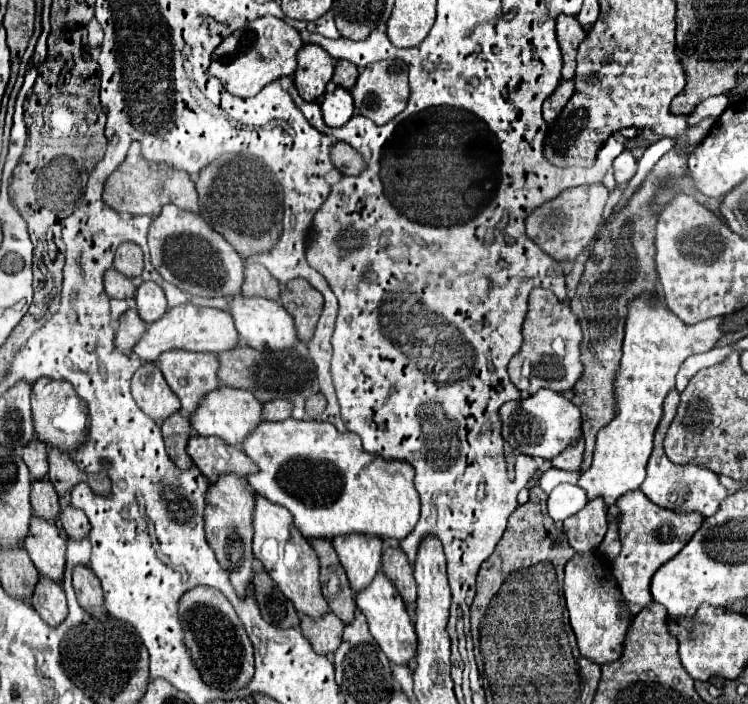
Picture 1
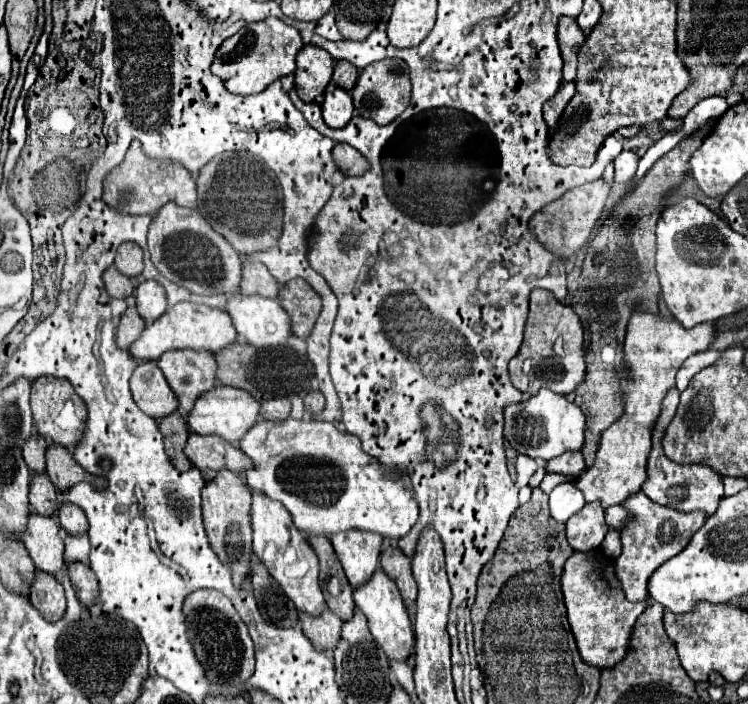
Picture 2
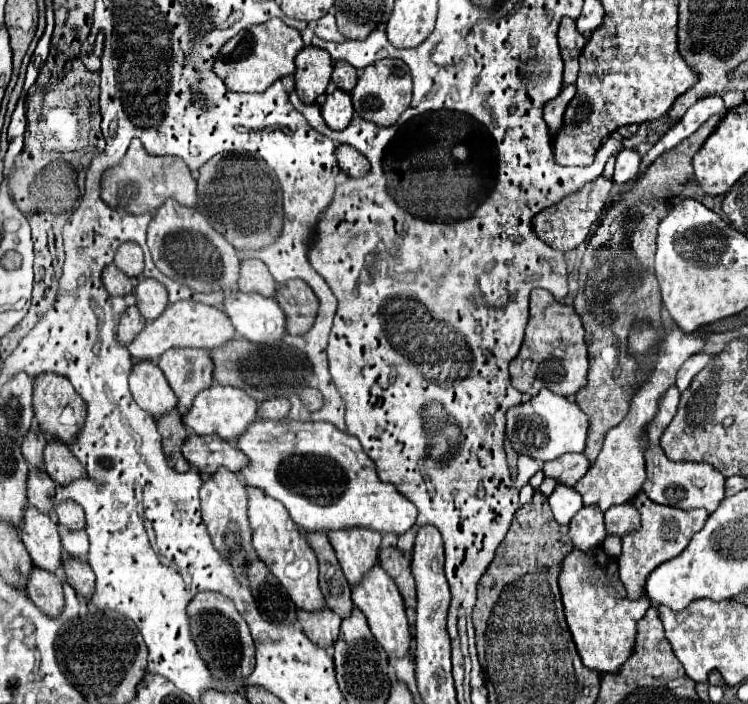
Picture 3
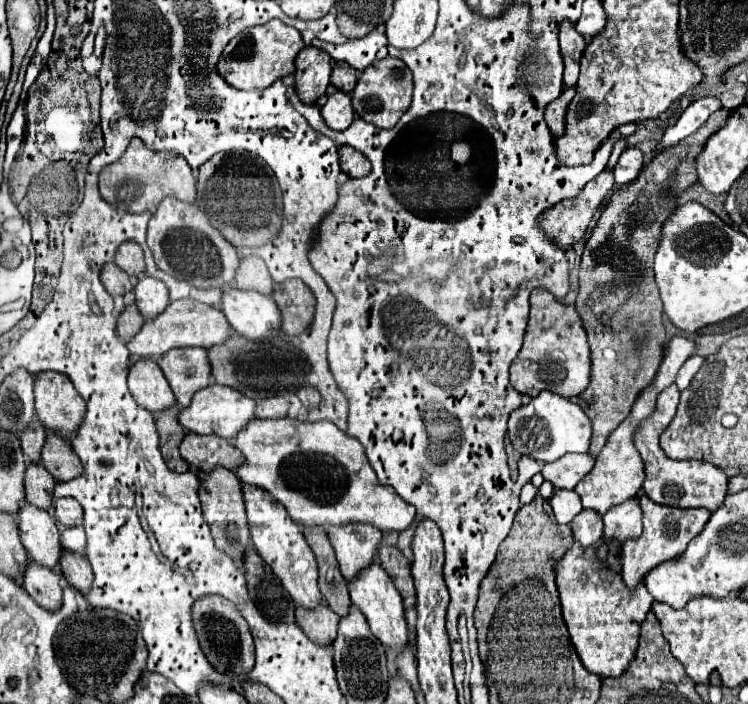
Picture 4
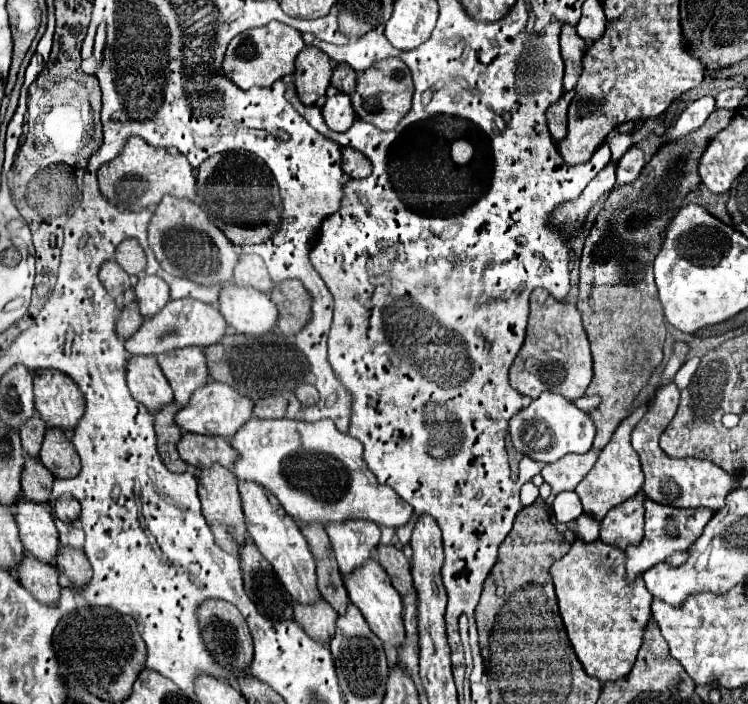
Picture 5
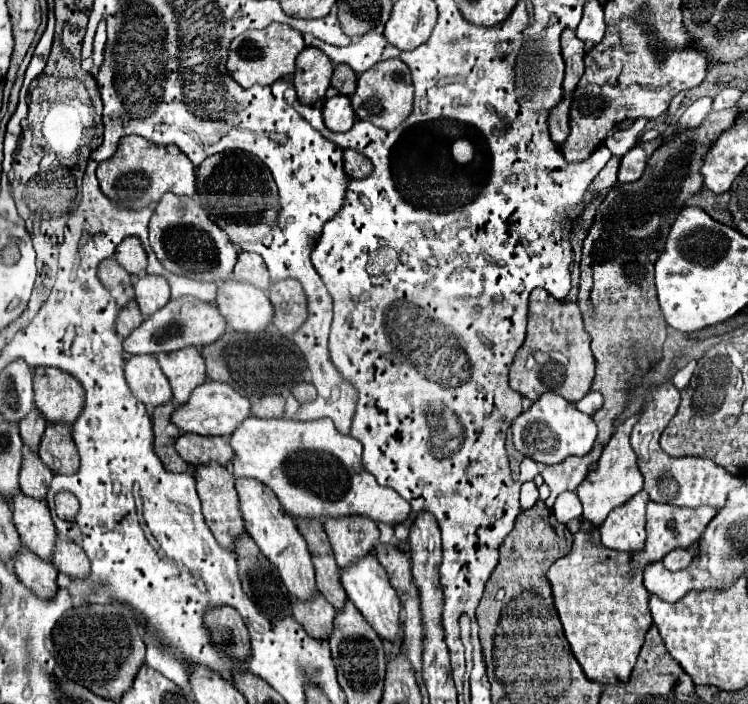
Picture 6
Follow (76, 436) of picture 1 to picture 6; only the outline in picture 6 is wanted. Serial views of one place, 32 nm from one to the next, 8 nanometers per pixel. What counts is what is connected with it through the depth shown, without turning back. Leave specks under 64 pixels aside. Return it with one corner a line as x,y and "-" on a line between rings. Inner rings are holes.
34,368
34,402
48,422
72,424
84,404
82,384
58,368

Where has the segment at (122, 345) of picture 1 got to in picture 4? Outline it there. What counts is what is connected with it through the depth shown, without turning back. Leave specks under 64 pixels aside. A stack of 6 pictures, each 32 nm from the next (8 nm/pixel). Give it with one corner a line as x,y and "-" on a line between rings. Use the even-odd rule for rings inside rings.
130,304
130,306
126,306
126,308
124,308
124,312
120,314
116,332
118,332
118,336
120,336
120,340
122,340
122,342
128,342
128,338
132,338
132,336
136,336
136,334
138,334
138,330
140,330
140,326
142,326
142,324
144,324
142,314
138,312
136,304

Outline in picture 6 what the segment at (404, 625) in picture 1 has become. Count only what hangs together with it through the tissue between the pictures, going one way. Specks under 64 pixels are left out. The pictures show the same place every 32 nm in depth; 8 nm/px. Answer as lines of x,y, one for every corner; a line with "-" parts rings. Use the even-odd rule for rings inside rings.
372,554
356,560
354,564
340,568
340,582
342,582
342,588
346,590
348,600
356,604
360,614
378,632
378,636
388,642
394,642
400,632
400,598
396,590
390,586
386,570
380,566
380,562

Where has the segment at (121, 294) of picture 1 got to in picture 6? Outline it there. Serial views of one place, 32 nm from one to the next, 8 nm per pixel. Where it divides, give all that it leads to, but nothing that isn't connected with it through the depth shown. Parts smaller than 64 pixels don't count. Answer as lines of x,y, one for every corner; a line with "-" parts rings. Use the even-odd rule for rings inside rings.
108,258
108,260
100,262
100,266
98,266
98,278
100,278
100,282
108,290
122,288
122,286
130,284
130,274
114,258

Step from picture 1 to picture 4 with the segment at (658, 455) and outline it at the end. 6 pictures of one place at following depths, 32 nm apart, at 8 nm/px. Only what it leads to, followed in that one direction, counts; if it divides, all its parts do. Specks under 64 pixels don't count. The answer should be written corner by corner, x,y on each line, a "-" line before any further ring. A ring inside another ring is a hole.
670,384
668,388
664,388
658,394
656,410
644,422
640,422
640,426
634,432
634,446
642,456
644,472
646,472
646,482
642,488
646,496
658,504
676,506
676,508
706,508
714,512
722,506
724,496
728,494
730,478
726,476
726,472
718,470
718,466
704,460
672,460
658,446
660,434
676,414
678,400
680,400
680,390
676,388
676,384

